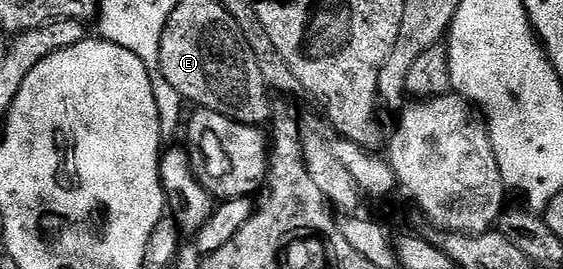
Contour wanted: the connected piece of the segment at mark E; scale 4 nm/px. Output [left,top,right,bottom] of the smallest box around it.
[158,21,274,126]

